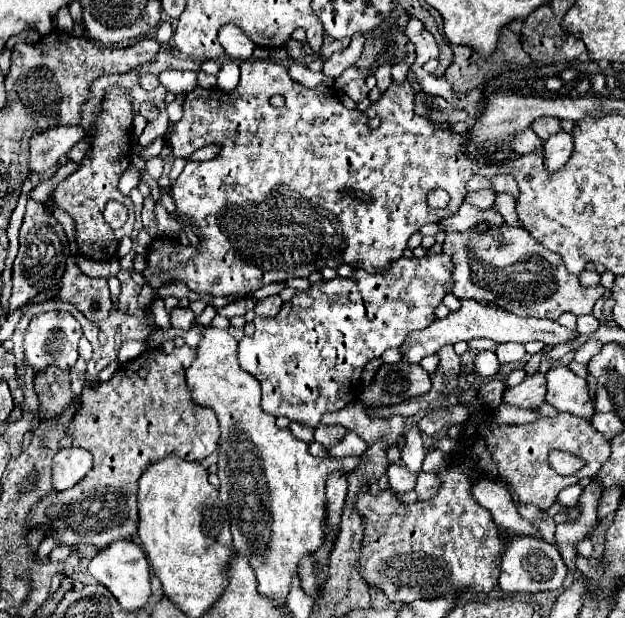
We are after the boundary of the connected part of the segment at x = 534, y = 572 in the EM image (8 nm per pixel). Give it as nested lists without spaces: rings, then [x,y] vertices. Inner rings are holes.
[[[508,534],[508,546],[506,546],[506,552],[502,554],[498,586],[506,594],[514,594],[514,592],[534,594],[534,592],[544,592],[544,590],[556,590],[562,586],[566,572],[568,570],[560,558],[560,552],[556,546],[552,546],[544,540],[538,540],[538,538]]]

